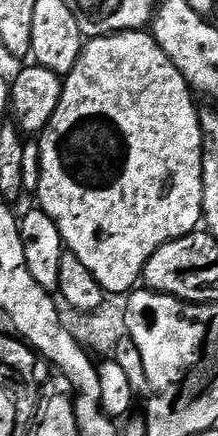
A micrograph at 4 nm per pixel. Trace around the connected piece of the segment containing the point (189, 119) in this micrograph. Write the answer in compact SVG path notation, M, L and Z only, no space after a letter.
M128 30L122 34L88 39L81 47L81 55L75 68L71 68L71 72L64 75L61 99L55 108L55 116L51 116L47 128L39 136L41 171L35 198L41 201L38 202L39 208L47 212L51 220L55 220L55 228L59 228L66 251L79 256L79 261L85 265L87 272L91 272L91 276L95 276L95 280L99 280L106 295L128 295L141 282L141 273L147 260L151 260L151 256L160 246L179 236L187 236L202 225L201 115L199 106L193 103L193 98L195 99L195 94L189 82L181 75L179 68L171 64L163 48L159 48L159 44L153 39L152 33L145 30Z

